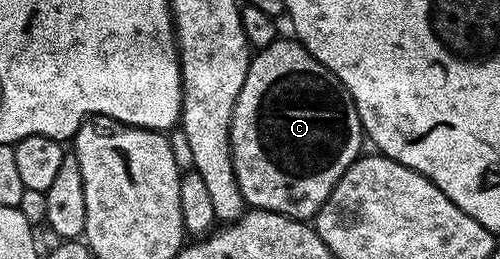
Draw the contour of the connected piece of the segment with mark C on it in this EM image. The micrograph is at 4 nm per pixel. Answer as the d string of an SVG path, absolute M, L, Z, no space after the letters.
M279 38L275 42L271 42L271 46L260 49L252 57L249 69L247 70L247 76L243 81L243 88L239 91L238 100L234 106L234 114L231 118L230 154L234 162L235 178L238 179L239 190L242 191L246 205L250 209L258 208L259 210L274 212L275 214L283 214L292 220L309 222L316 217L317 211L323 206L323 202L327 202L327 198L331 194L331 190L335 190L339 178L343 178L345 171L356 162L358 156L362 155L363 148L361 148L361 140L363 144L363 129L355 102L349 97L348 90L342 86L334 72L327 70L327 66L323 66L318 62L301 45L300 40L296 38L288 39Z

